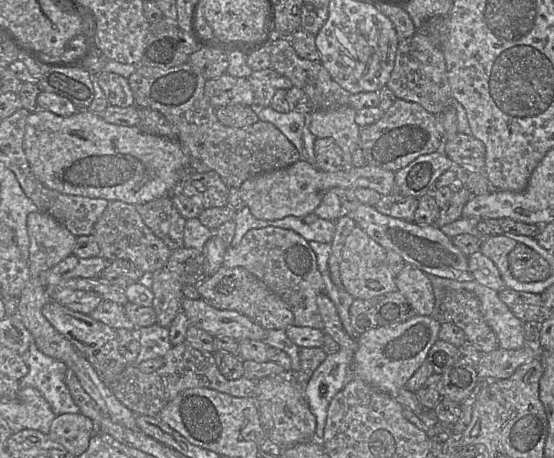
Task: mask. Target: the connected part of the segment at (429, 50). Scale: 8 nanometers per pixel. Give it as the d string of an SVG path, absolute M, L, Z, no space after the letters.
M421 31L399 41L394 68L387 86L398 99L418 103L434 115L440 115L452 106L452 92L443 51L435 41Z

